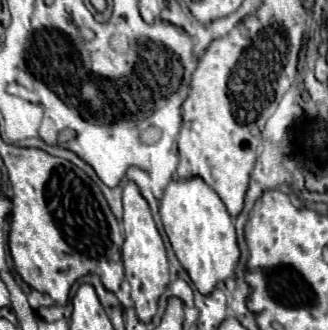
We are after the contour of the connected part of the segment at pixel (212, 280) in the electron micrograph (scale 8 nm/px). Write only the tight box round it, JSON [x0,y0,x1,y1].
[160,178,240,296]

